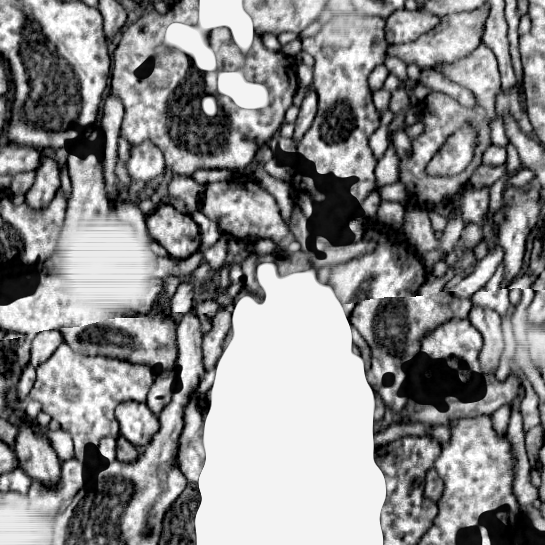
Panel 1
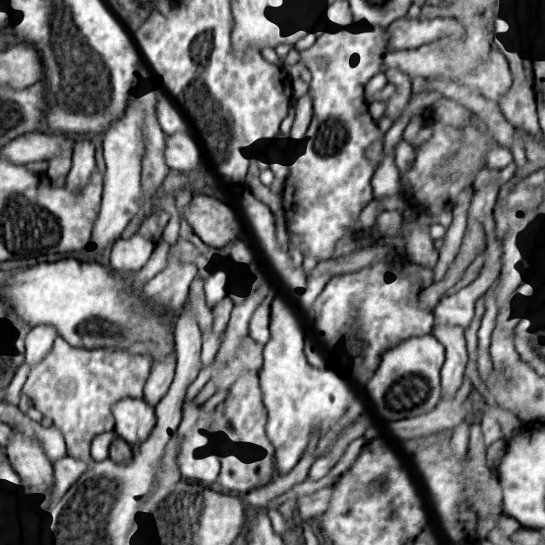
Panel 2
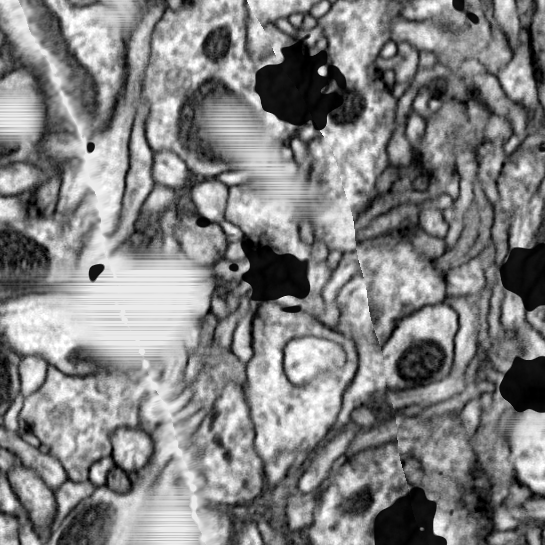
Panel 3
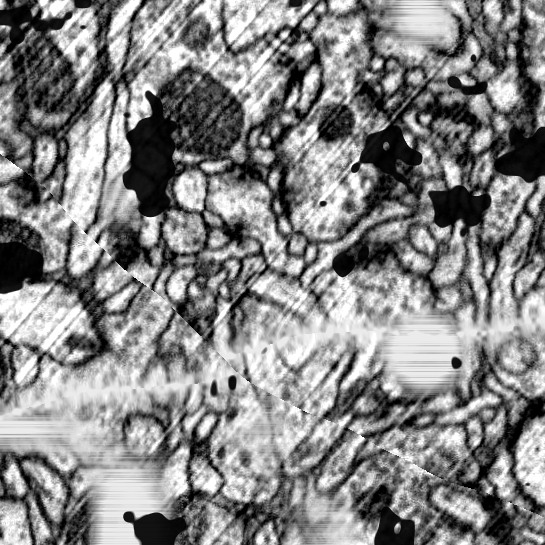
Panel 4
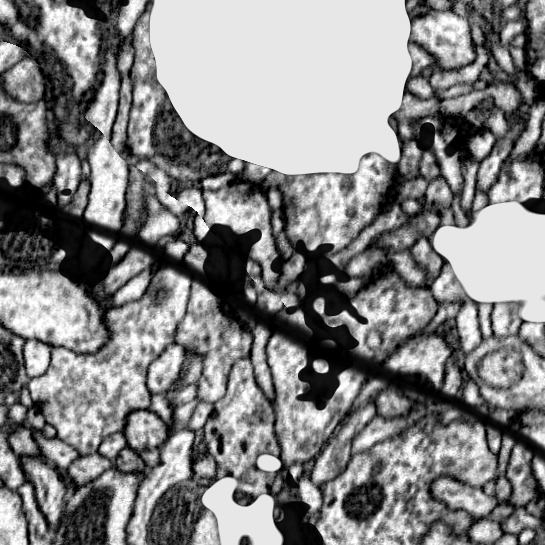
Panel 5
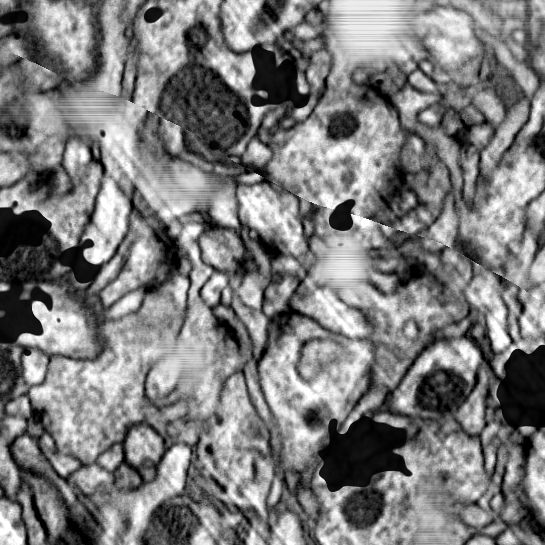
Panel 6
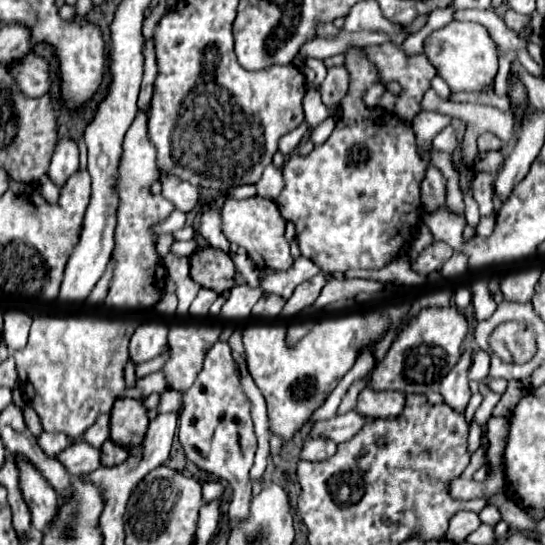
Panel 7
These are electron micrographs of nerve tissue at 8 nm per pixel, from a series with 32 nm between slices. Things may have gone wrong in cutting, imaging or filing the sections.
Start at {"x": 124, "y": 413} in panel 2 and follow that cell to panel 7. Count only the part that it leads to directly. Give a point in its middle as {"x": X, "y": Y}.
{"x": 130, "y": 420}

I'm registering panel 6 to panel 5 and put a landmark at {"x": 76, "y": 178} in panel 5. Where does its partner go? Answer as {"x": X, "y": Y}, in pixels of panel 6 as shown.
{"x": 86, "y": 164}

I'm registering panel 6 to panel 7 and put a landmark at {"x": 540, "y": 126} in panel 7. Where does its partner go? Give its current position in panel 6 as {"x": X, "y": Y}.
{"x": 525, "y": 104}

